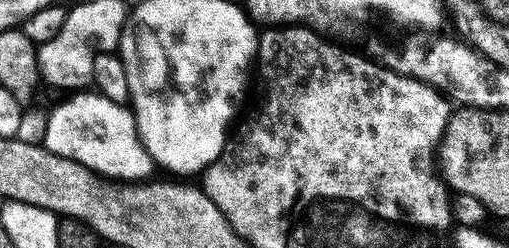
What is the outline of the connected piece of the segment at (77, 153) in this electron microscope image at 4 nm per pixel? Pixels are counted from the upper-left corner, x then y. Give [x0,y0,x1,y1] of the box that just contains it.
[42,93,154,181]

